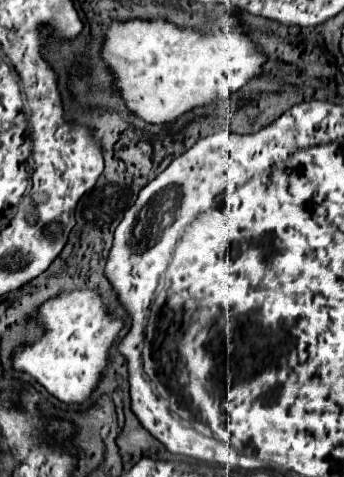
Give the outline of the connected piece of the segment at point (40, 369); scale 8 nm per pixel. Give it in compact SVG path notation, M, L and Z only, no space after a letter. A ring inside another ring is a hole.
M74 290L44 302L38 308L36 322L44 326L44 336L38 344L14 352L14 370L28 372L62 402L86 400L98 386L100 374L108 366L108 350L124 324L104 312L94 290Z

